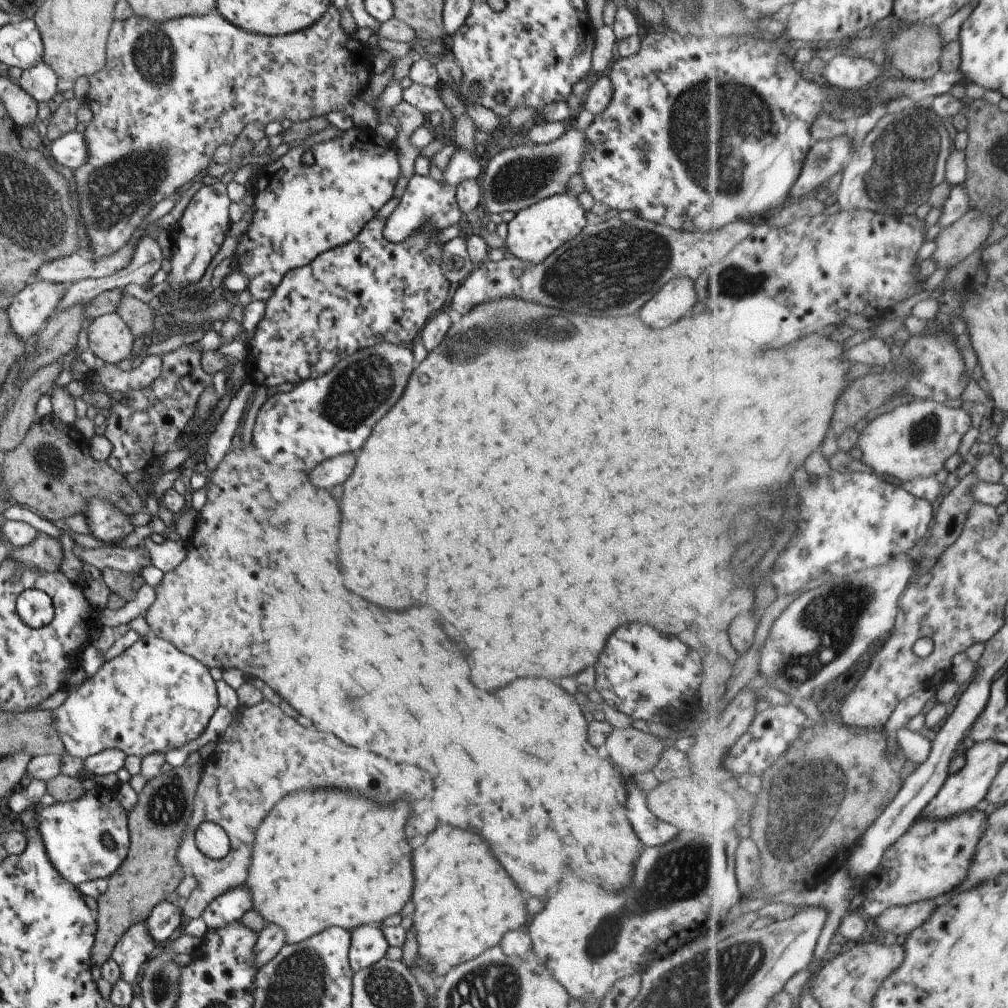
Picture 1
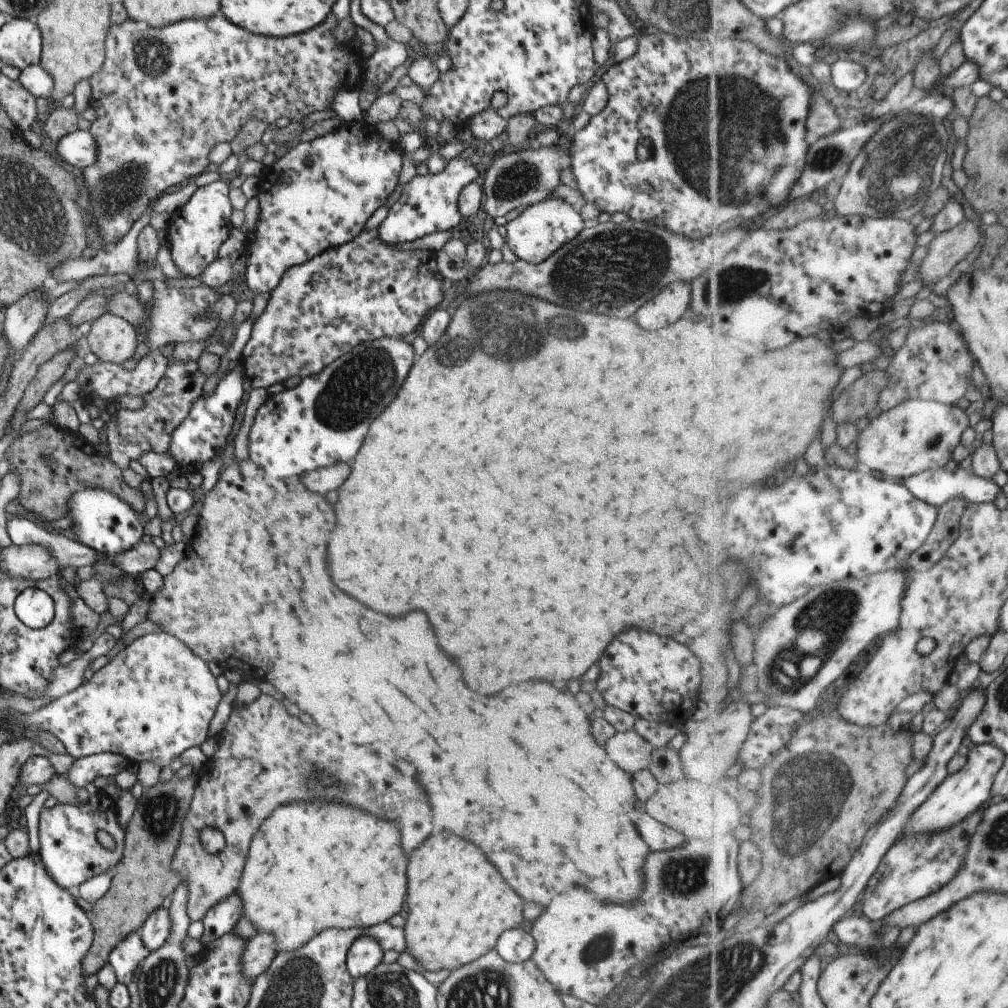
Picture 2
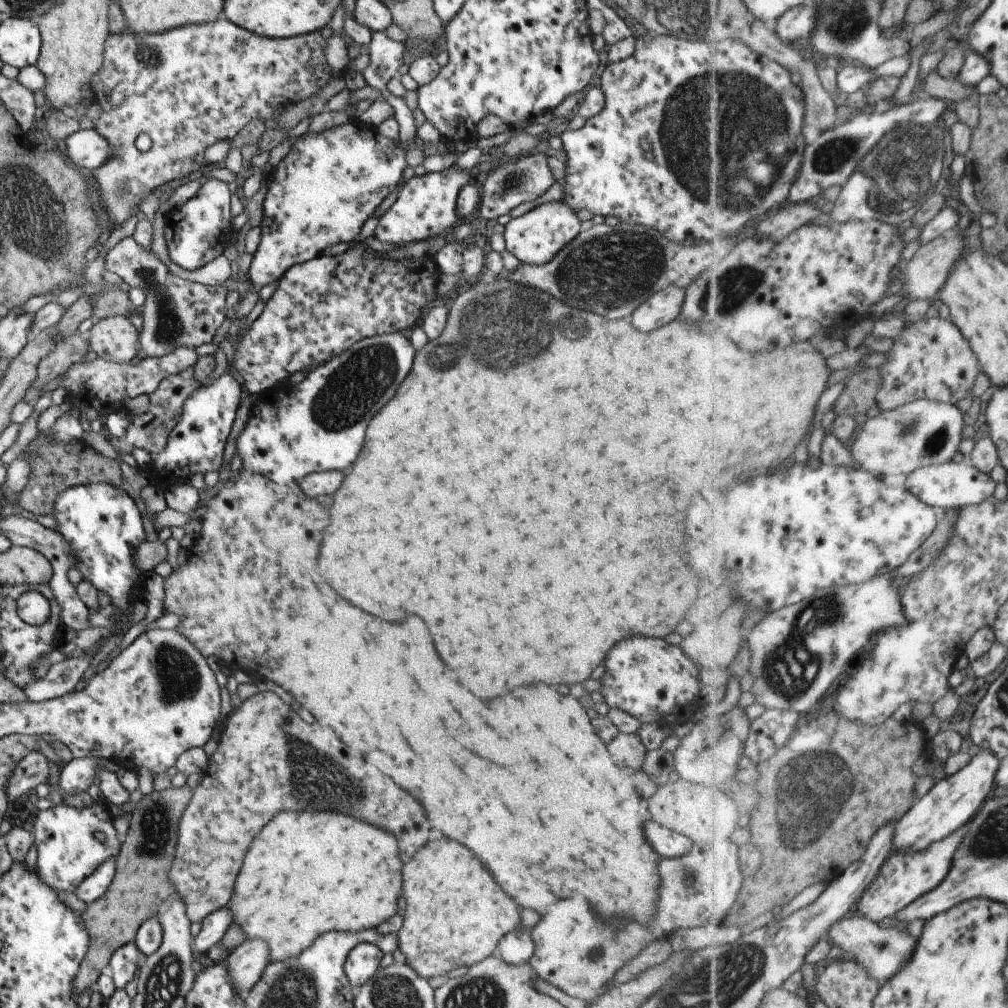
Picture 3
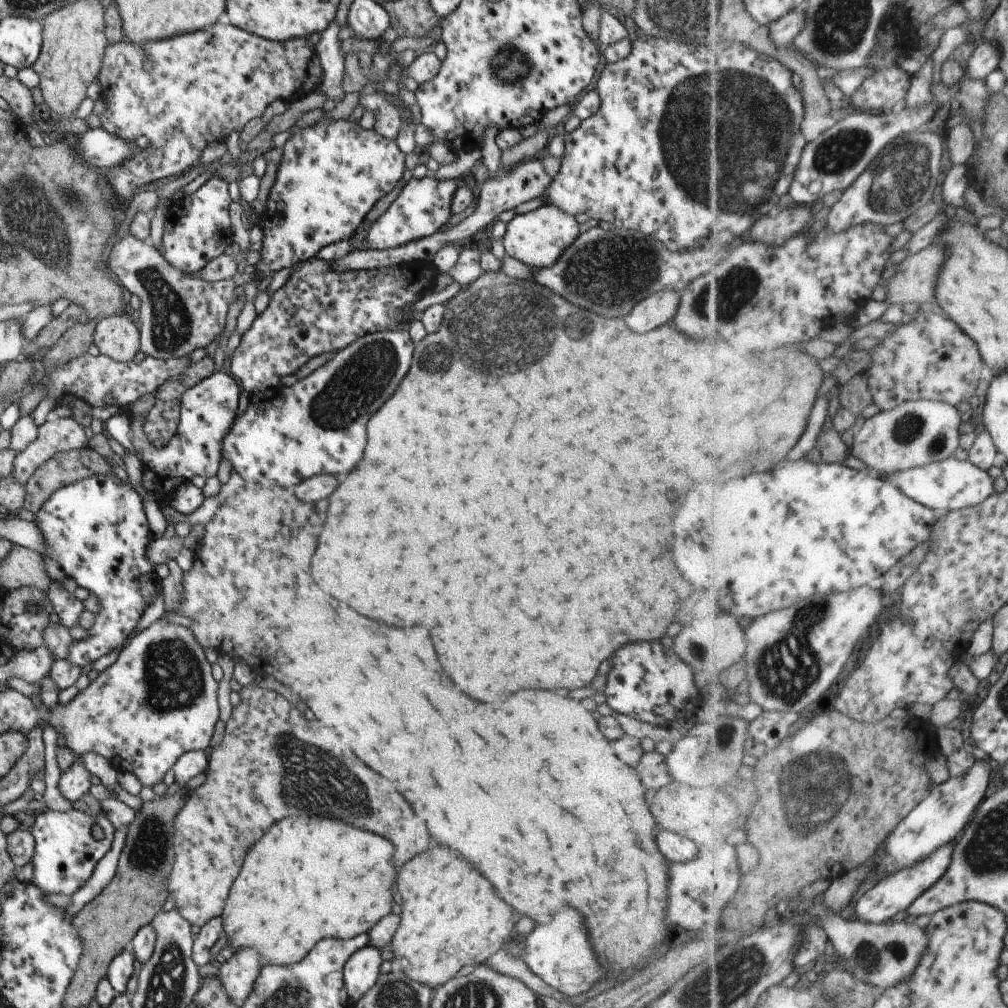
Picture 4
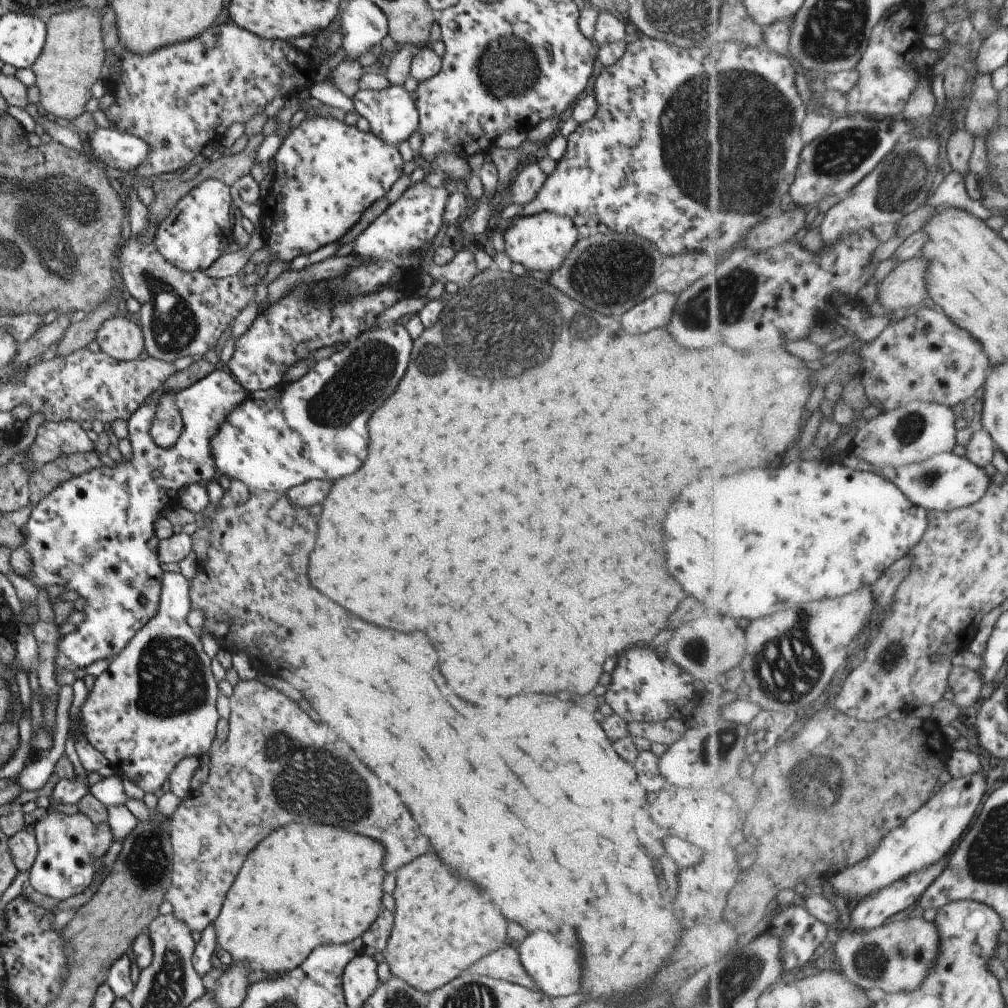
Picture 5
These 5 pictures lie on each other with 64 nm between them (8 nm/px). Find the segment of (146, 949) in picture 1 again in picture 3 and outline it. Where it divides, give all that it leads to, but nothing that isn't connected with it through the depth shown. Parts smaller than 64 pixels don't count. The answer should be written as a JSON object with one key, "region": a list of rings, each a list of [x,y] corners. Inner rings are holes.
{"region":[[[133,940],[123,944],[121,948],[111,954],[107,966],[114,988],[124,988],[125,984],[133,979],[133,972],[137,969],[143,960],[143,954],[135,948]]]}

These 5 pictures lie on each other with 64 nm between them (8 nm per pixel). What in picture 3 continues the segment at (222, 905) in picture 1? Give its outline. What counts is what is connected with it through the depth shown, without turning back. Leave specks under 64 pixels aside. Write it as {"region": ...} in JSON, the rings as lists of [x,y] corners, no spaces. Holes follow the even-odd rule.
{"region":[[[228,905],[209,912],[203,921],[200,922],[199,934],[192,938],[192,960],[205,961],[205,954],[208,948],[217,944],[221,940],[221,936],[227,932],[227,928],[231,926],[233,914]]]}

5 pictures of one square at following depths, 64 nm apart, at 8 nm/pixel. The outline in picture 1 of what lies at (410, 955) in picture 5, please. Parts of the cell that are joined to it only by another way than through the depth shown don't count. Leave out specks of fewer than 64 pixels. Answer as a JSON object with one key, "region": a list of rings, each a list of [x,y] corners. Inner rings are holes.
{"region":[[[441,826],[441,828],[435,828],[433,834],[429,834],[425,838],[425,842],[421,846],[417,846],[413,852],[411,852],[411,874],[413,874],[413,890],[411,891],[411,902],[413,903],[413,914],[411,914],[411,926],[415,928],[415,942],[417,942],[417,956],[421,960],[425,960],[427,964],[449,964],[449,966],[457,966],[461,962],[467,962],[476,956],[479,956],[481,952],[485,952],[487,948],[495,946],[501,938],[503,932],[507,930],[517,930],[521,928],[521,924],[525,922],[525,902],[521,898],[521,892],[513,886],[513,882],[509,882],[507,874],[501,870],[501,866],[497,866],[497,862],[493,860],[493,856],[489,854],[485,842],[481,842],[481,838],[477,838],[477,834],[469,834],[465,830],[453,830],[451,826]]]}

